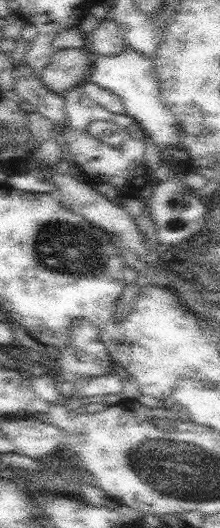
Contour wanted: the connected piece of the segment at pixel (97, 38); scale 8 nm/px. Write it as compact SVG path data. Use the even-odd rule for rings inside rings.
M111 16L101 20L99 27L87 36L87 41L88 48L100 57L121 53L128 46L117 22Z

